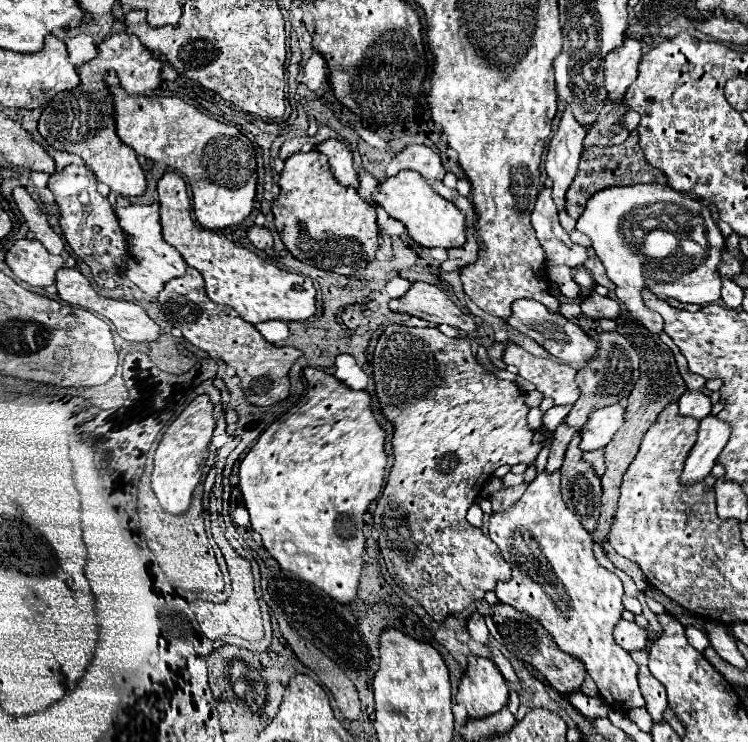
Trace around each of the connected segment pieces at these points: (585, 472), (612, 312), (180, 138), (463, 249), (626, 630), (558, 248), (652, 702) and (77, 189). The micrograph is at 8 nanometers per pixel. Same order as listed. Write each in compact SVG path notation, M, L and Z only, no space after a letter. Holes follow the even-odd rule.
M576 432L574 438L570 440L568 448L566 448L566 456L564 456L564 464L560 468L562 472L562 498L566 502L566 506L574 512L574 516L582 522L582 526L592 534L596 530L598 524L598 516L600 516L600 478L594 474L594 468L582 460L582 450L578 448L580 444L580 434Z
M592 292L590 296L586 296L582 302L580 302L580 308L582 312L588 316L588 318L594 318L594 320L600 320L600 318L616 318L620 314L620 306L618 302L614 302L612 298L608 296L600 296L596 292Z
M114 70L106 72L104 82L114 100L116 112L116 134L124 144L134 148L138 156L144 156L154 162L164 162L178 174L186 178L192 188L194 200L194 216L202 228L208 230L222 230L228 226L240 224L252 210L254 194L256 194L256 152L252 142L236 128L222 124L194 106L182 102L177 96L130 96L124 88L120 88L118 76Z
M472 228L466 230L466 242L460 248L450 248L448 250L448 260L442 262L442 270L452 272L452 270L460 270L462 266L474 262L478 258L478 244L476 238L472 234Z
M620 620L614 628L614 640L628 652L632 650L642 650L646 648L648 642L648 634L644 628L640 628L636 622L628 622L628 620Z
M550 188L540 190L538 202L532 210L532 226L536 230L536 238L546 252L548 264L566 264L570 268L582 266L588 258L584 246L578 246L570 240L568 232L560 226L558 212L554 200L550 196Z
M640 666L640 670L638 670L638 684L640 684L642 696L646 698L646 710L650 712L654 722L660 722L662 720L662 712L668 706L664 686L652 676L648 666Z
M70 164L64 170L56 172L48 180L48 188L56 198L56 204L60 208L60 226L64 230L66 242L70 244L72 252L82 258L96 280L96 284L104 290L114 290L116 288L116 278L120 272L118 262L126 262L128 258L128 248L126 248L126 236L122 228L118 226L118 218L114 214L114 208L110 206L108 198L98 194L96 190L96 176L90 168L86 166L76 166ZM104 268L110 268L104 272Z

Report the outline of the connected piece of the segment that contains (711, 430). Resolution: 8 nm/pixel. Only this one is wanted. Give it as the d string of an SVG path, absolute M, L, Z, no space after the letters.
M712 414L702 418L698 428L698 440L686 458L682 482L694 484L706 478L712 466L716 464L718 454L726 446L728 438L730 438L730 426L726 422L722 422L718 416L712 416Z

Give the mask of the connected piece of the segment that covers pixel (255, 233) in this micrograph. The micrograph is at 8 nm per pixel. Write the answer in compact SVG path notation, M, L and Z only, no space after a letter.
M252 226L248 228L248 240L258 248L264 250L266 254L272 254L272 234L266 228Z

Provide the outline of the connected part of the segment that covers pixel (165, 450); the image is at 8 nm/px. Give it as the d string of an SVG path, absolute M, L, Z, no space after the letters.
M206 394L196 396L182 414L168 426L164 432L156 454L154 454L154 470L152 470L152 490L156 498L160 500L162 508L166 508L170 514L182 514L190 506L190 498L194 488L200 482L202 468L208 460L208 444L212 440L212 432L216 428L214 416L212 416L212 402Z

